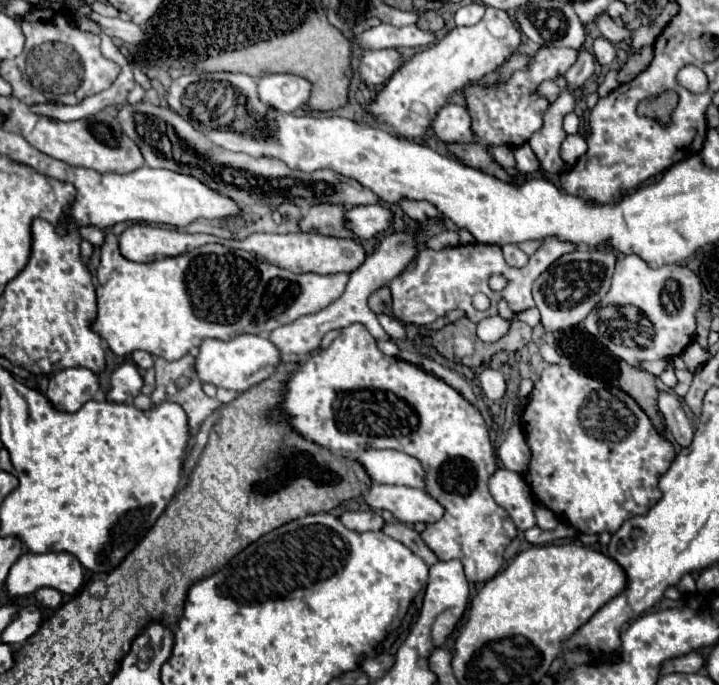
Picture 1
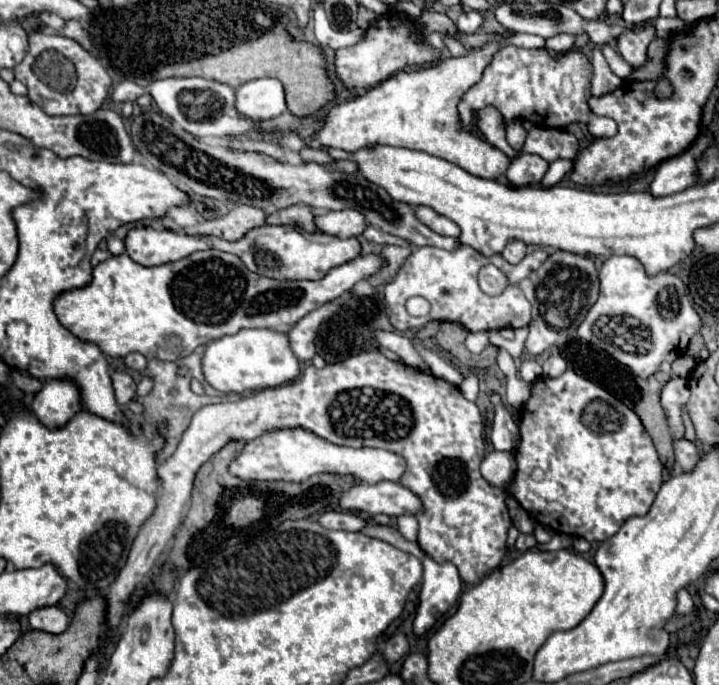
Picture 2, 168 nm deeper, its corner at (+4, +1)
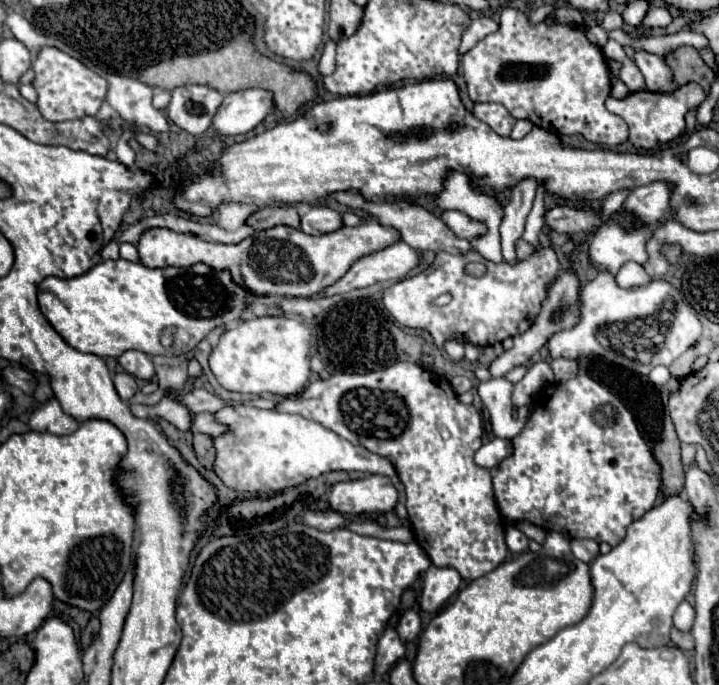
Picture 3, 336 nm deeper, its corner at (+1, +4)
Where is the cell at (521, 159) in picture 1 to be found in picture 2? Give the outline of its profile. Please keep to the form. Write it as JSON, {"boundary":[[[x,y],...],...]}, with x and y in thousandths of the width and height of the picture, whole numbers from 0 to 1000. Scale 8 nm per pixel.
{"boundary":[[[712,177],[712,180],[704,185],[704,203],[707,203],[707,209],[709,209],[709,215],[712,215],[715,220],[723,220],[723,218],[729,215],[729,206],[732,206],[732,191],[729,191],[729,185],[726,185],[723,180]]]}

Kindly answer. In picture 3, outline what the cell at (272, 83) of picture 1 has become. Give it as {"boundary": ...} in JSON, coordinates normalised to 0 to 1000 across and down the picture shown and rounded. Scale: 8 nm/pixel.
{"boundary":[[[346,128],[316,137],[296,169],[293,190],[307,199],[330,199],[349,193],[382,158],[380,140],[363,128]]]}

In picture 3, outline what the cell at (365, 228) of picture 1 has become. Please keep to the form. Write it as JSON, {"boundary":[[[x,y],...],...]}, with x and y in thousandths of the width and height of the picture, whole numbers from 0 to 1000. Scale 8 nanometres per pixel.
{"boundary":[[[433,301],[419,312],[419,336],[424,342],[455,342],[474,333],[474,312],[458,301]]]}

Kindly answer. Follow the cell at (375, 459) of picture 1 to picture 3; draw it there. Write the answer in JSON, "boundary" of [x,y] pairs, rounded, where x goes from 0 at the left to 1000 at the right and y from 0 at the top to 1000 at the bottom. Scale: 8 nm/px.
{"boundary":[[[313,593],[302,601],[296,601],[299,613],[305,619],[310,619],[316,628],[296,639],[296,651],[299,651],[299,677],[296,677],[296,689],[307,698],[307,704],[330,718],[344,718],[349,724],[357,727],[369,727],[369,724],[382,724],[391,721],[396,712],[421,707],[433,698],[441,698],[458,686],[499,686],[499,689],[513,689],[513,692],[533,692],[533,695],[549,695],[549,680],[524,663],[516,663],[513,657],[502,654],[502,651],[491,651],[488,645],[483,645],[480,639],[469,636],[466,631],[449,625],[446,619],[427,613],[421,607],[413,604],[396,604],[396,601],[385,601],[385,599],[363,599],[355,593]]]}

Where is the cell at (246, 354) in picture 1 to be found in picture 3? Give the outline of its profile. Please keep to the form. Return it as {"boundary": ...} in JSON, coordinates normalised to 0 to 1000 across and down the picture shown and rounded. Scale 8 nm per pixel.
{"boundary":[[[366,461],[338,467],[327,479],[316,482],[296,508],[291,531],[305,561],[316,569],[335,575],[385,575],[399,581],[419,575],[430,558],[433,508],[435,479],[430,470],[396,461]]]}

